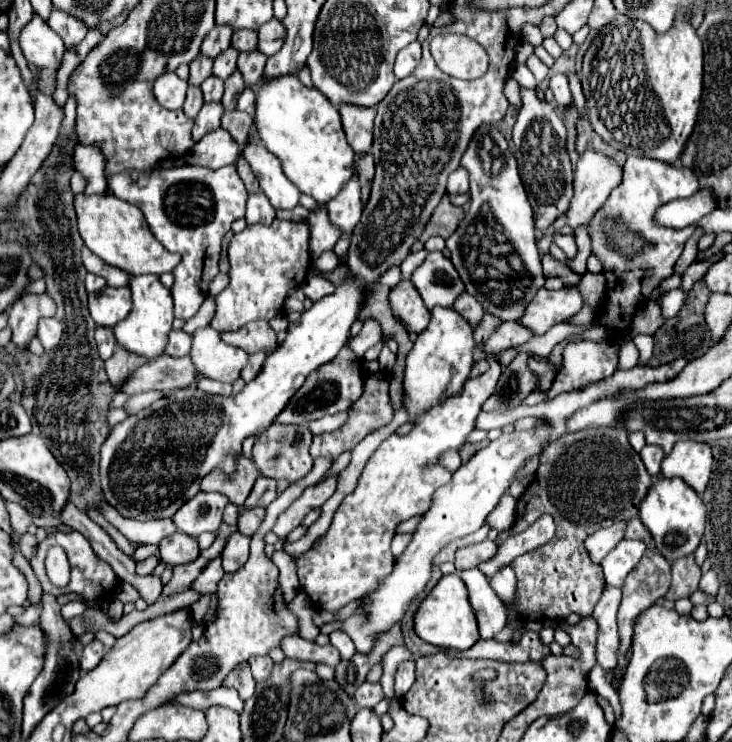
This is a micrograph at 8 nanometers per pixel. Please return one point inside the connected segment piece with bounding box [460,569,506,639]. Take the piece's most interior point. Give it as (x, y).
(491, 614)

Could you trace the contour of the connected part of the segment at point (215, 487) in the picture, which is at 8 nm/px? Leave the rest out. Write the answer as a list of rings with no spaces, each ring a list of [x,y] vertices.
[[[238,453],[236,455],[236,473],[224,473],[222,469],[214,469],[212,473],[208,473],[208,477],[204,477],[204,481],[200,483],[200,489],[224,493],[230,499],[230,503],[244,505],[258,475],[260,473],[258,473],[254,461],[244,457],[244,453]]]

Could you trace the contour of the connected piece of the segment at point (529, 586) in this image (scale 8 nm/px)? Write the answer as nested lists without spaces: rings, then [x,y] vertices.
[[[584,429],[578,433],[564,435],[560,437],[560,441],[554,441],[544,449],[536,477],[524,491],[524,501],[518,501],[518,515],[514,525],[508,531],[498,533],[496,537],[496,543],[500,545],[510,535],[528,529],[544,513],[550,513],[556,521],[556,537],[550,543],[512,561],[512,569],[518,577],[518,605],[522,607],[526,619],[562,621],[568,619],[572,613],[580,617],[592,615],[594,605],[598,603],[604,589],[604,575],[600,565],[594,565],[590,561],[584,549],[584,539],[598,529],[614,525],[616,521],[628,521],[632,517],[638,517],[640,501],[646,497],[650,487],[652,477],[648,475],[640,455],[632,449],[632,445],[628,443],[628,435],[622,429]]]

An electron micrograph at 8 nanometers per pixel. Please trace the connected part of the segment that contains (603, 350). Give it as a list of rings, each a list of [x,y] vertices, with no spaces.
[[[572,341],[564,349],[564,367],[556,375],[552,387],[548,389],[548,399],[556,397],[564,391],[574,391],[574,389],[580,389],[588,383],[606,379],[616,371],[616,367],[618,367],[618,347],[614,343],[596,345],[596,343],[590,343],[590,341],[584,341],[584,343],[582,341]]]

